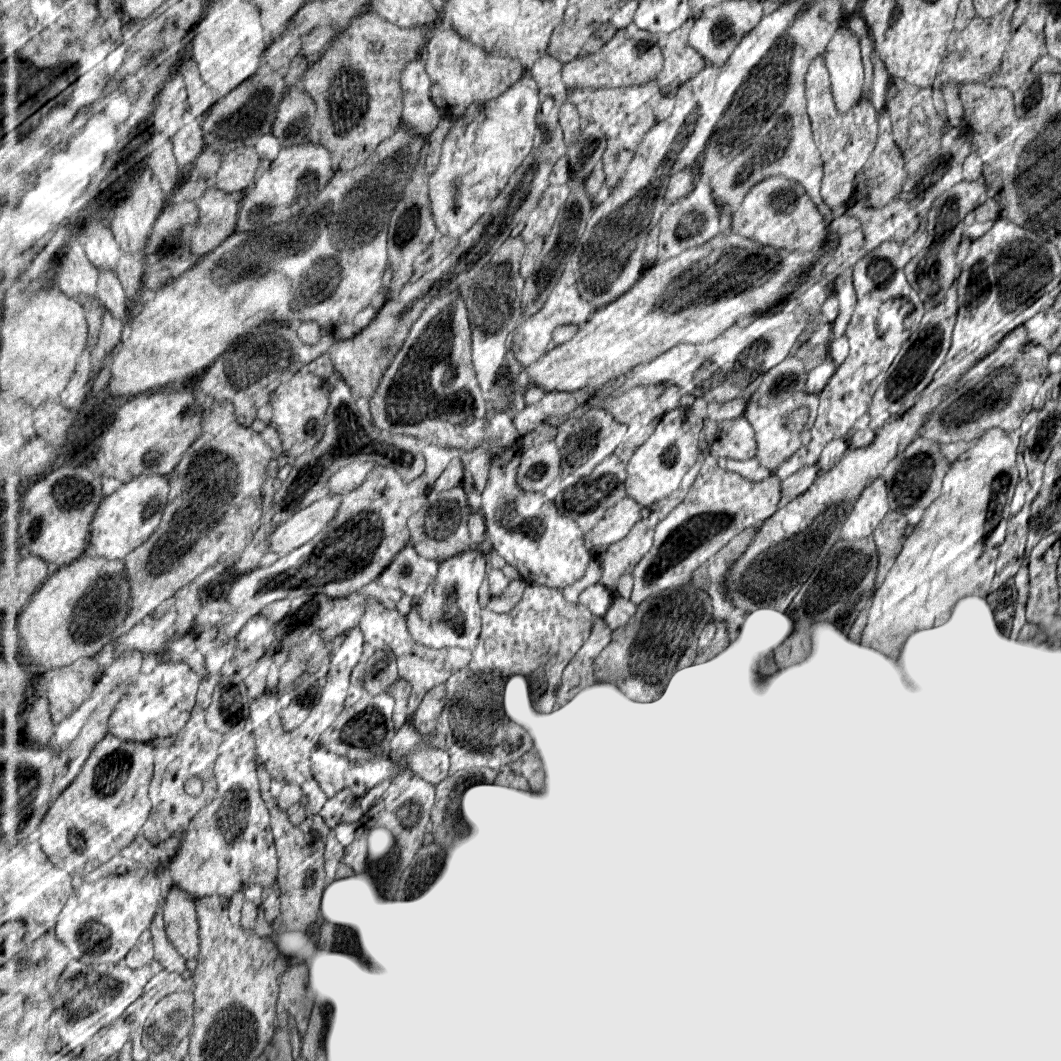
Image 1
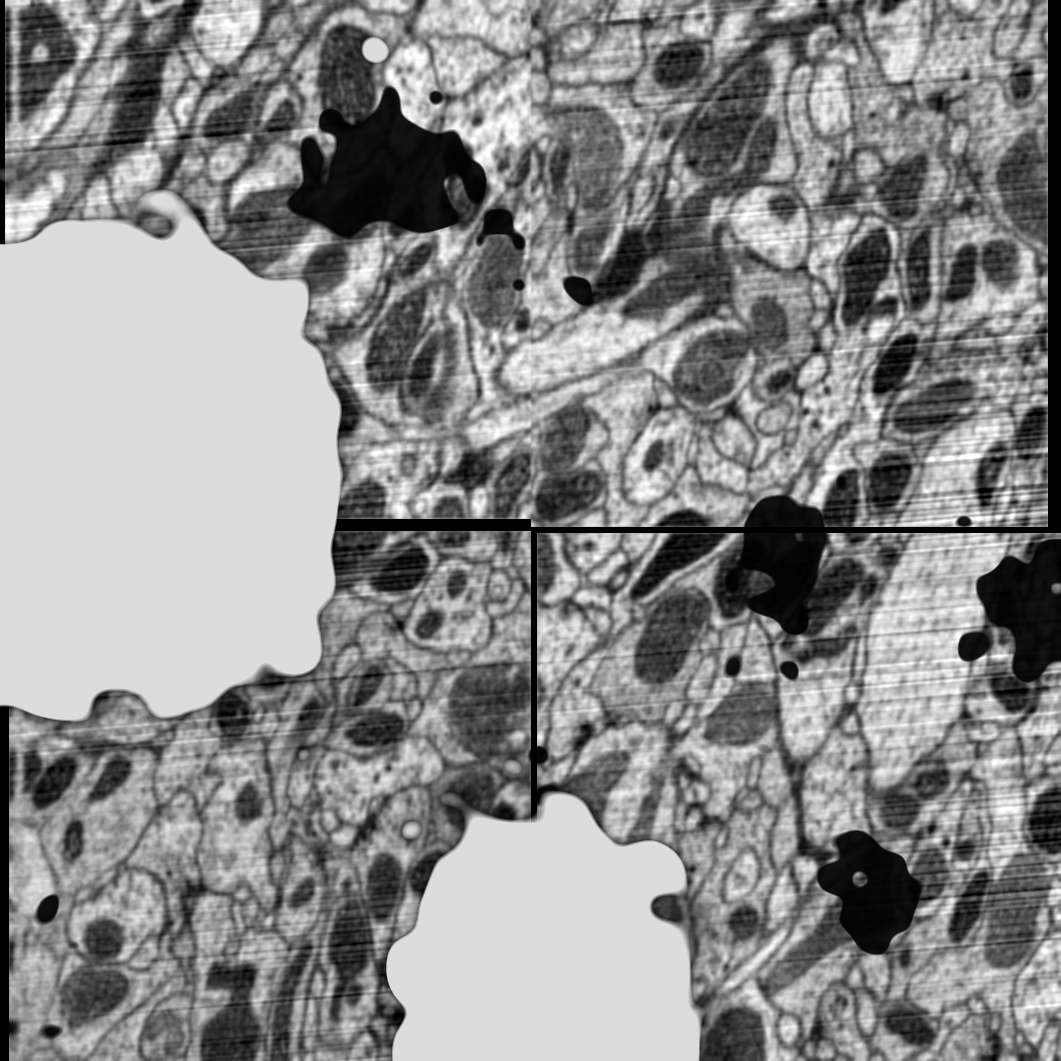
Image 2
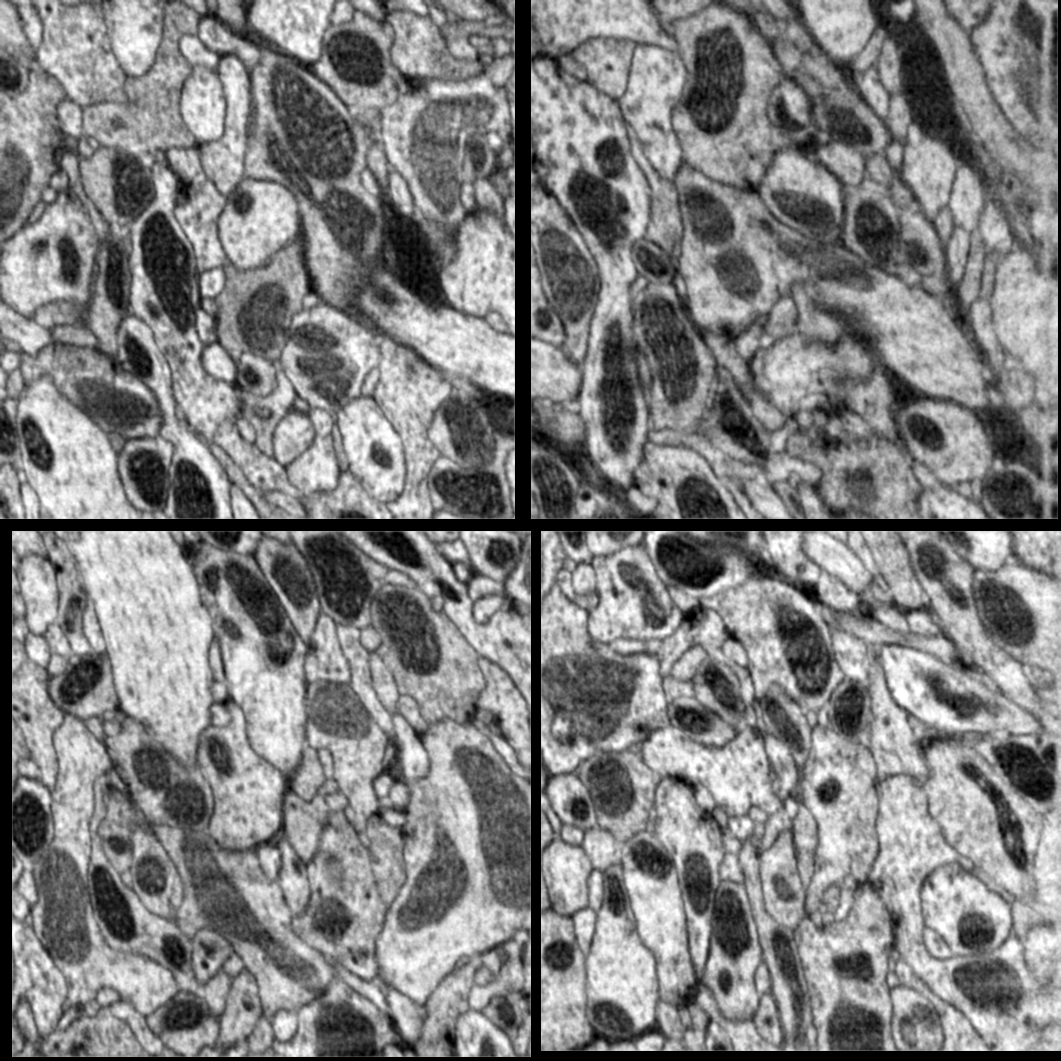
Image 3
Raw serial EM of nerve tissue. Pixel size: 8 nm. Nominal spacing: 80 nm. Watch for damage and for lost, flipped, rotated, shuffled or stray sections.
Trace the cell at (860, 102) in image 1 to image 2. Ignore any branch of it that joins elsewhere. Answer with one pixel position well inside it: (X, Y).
(819, 161)

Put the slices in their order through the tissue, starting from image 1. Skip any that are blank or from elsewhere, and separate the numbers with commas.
1, 2, 3

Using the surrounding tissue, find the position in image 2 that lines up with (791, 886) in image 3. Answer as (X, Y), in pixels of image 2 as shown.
(288, 896)

